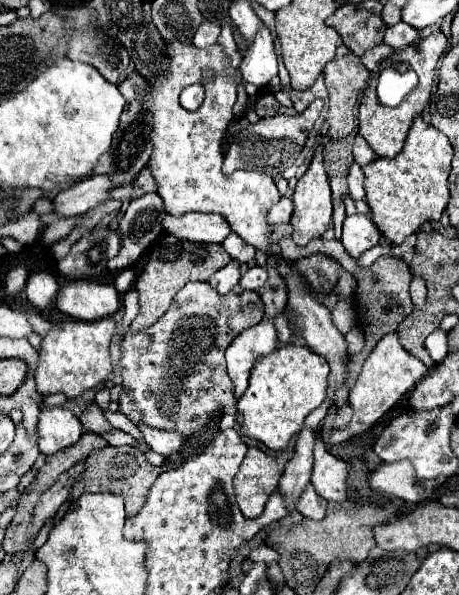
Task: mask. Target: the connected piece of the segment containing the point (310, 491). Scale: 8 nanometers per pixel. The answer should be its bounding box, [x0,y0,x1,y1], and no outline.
[298,484,326,520]

